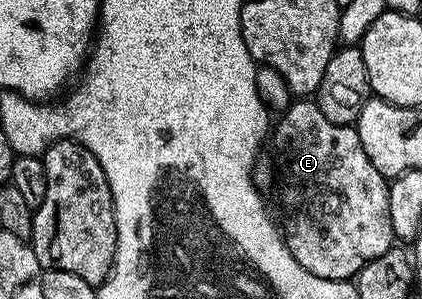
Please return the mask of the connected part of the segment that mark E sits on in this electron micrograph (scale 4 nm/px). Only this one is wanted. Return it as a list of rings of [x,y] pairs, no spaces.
[[[291,102],[290,106],[277,116],[276,122],[272,127],[272,139],[273,135],[274,159],[272,158],[272,163],[276,168],[278,203],[282,206],[280,231],[286,240],[286,248],[292,253],[292,257],[296,257],[296,261],[301,267],[308,269],[308,273],[316,273],[316,277],[340,279],[343,281],[353,280],[357,276],[358,270],[364,265],[368,265],[368,261],[380,257],[380,253],[384,253],[389,247],[395,246],[396,240],[394,238],[394,230],[392,229],[392,217],[388,217],[388,180],[379,173],[376,165],[372,165],[372,161],[368,161],[368,153],[364,153],[364,145],[360,145],[357,126],[336,125],[332,121],[328,121],[328,117],[324,117],[324,113],[320,113],[317,102]]]

